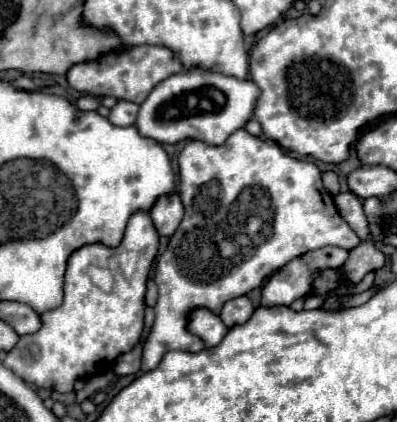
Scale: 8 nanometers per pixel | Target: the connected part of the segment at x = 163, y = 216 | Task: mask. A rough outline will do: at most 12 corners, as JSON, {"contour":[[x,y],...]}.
{"contour":[[177,191],[159,197],[149,215],[157,233],[177,231],[183,205]]}

